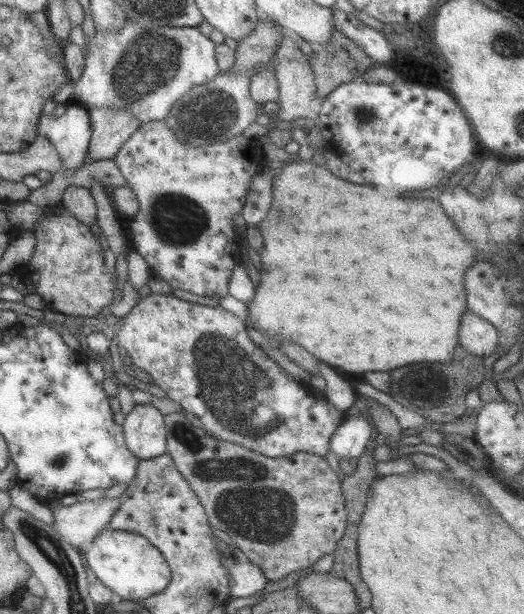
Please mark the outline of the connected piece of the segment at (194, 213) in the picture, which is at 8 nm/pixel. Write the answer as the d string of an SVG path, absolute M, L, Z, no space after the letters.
M163 120L148 121L132 132L112 159L136 196L139 208L128 222L129 236L133 250L146 261L150 272L173 289L215 299L226 296L228 280L240 258L238 251L242 251L232 227L232 218L243 208L252 176L258 174L267 162L257 138L245 138L240 134L222 143L190 146L176 138Z

